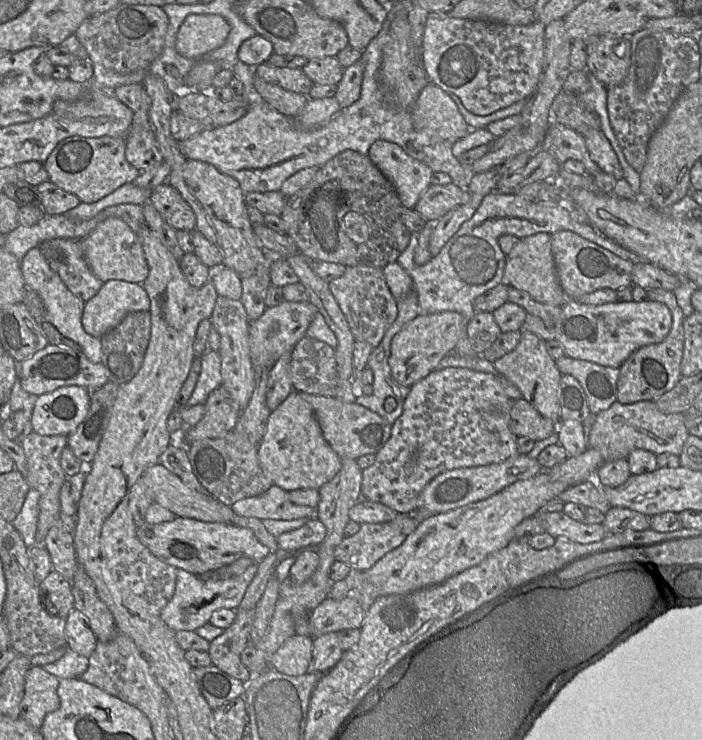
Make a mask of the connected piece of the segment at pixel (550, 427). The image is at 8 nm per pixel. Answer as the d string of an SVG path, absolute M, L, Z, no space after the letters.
M524 399L513 401L510 411L510 430L517 437L527 437L535 442L556 432L557 424L543 417Z

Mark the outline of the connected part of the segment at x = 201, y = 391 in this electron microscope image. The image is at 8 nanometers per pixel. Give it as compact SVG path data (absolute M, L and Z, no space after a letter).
M206 350L200 359L201 371L195 389L187 402L188 406L204 405L210 393L222 384L219 353Z

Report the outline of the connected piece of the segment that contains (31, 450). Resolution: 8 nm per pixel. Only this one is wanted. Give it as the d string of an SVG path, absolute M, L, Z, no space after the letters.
M33 431L24 437L21 445L27 462L24 478L29 488L37 490L40 494L39 519L36 532L36 545L34 546L43 547L49 529L54 523L62 519L60 492L67 476L61 467L60 456L63 449L67 447L67 436L46 436Z

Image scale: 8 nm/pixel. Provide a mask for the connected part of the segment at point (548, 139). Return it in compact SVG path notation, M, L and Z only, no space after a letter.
M560 123L549 124L540 148L554 156L561 168L567 160L574 159L581 162L591 176L601 172L590 157L583 135Z

